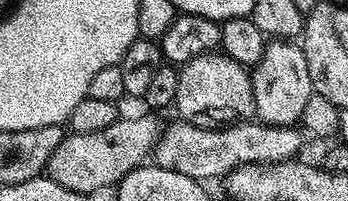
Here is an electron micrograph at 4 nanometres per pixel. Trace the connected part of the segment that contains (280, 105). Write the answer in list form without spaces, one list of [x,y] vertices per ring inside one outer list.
[[[274,40],[266,43],[265,57],[252,69],[253,93],[255,94],[256,119],[263,124],[293,126],[300,121],[303,106],[311,98],[313,83],[307,74],[307,58],[300,43]]]

